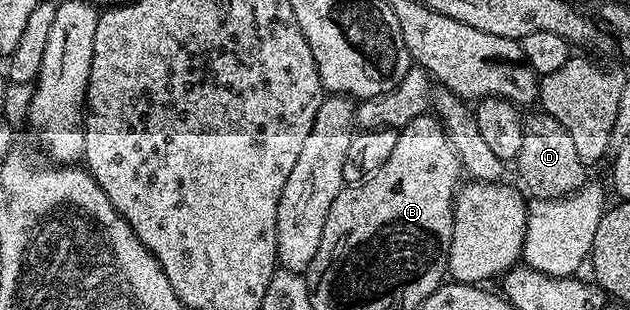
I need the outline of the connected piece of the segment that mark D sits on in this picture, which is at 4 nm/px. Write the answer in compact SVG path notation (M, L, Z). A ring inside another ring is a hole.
M537 112L530 122L528 119L524 123L524 127L523 144L517 153L515 165L517 174L521 177L520 185L530 199L565 198L569 194L576 194L586 185L587 167L579 160L579 152L575 152L571 132L567 132L567 128L559 124L559 120L555 120L547 113Z

